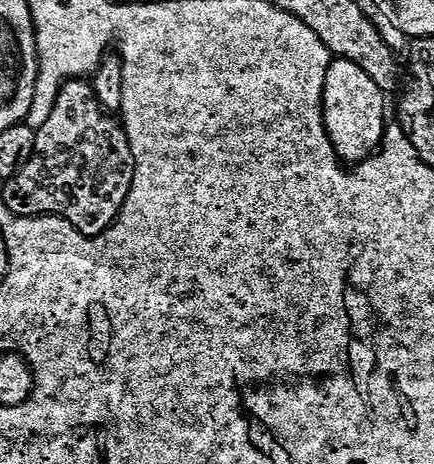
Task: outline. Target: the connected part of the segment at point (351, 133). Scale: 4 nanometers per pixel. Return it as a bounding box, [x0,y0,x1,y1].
[322,58,388,164]

